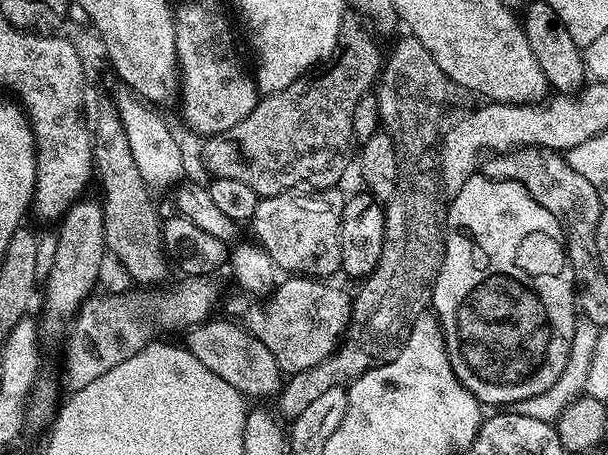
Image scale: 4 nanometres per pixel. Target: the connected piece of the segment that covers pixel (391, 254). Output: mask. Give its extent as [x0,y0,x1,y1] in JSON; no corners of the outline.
[278,36,457,420]

